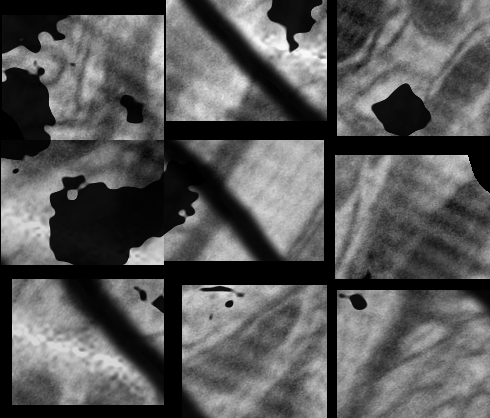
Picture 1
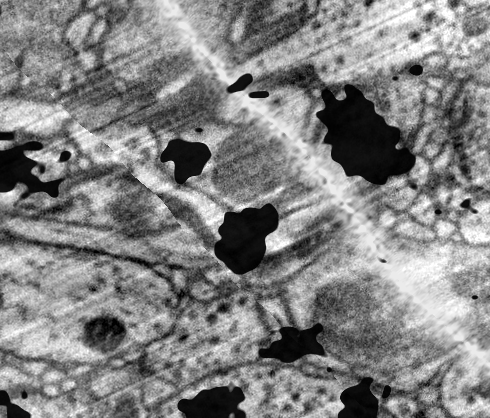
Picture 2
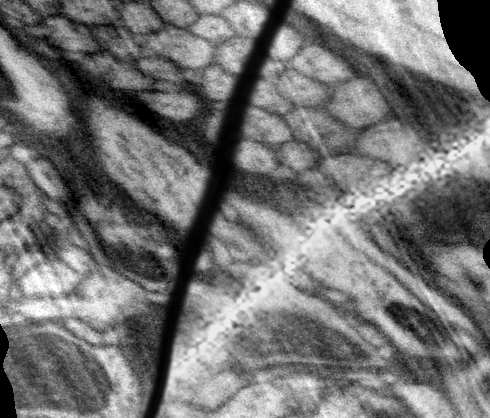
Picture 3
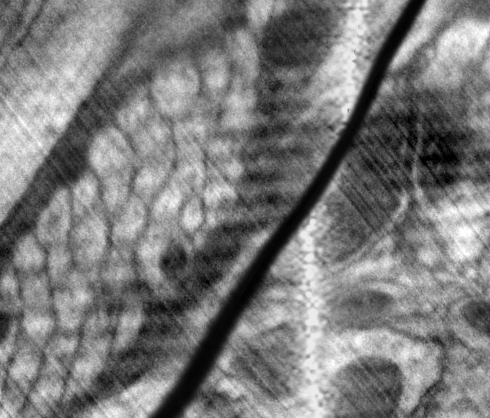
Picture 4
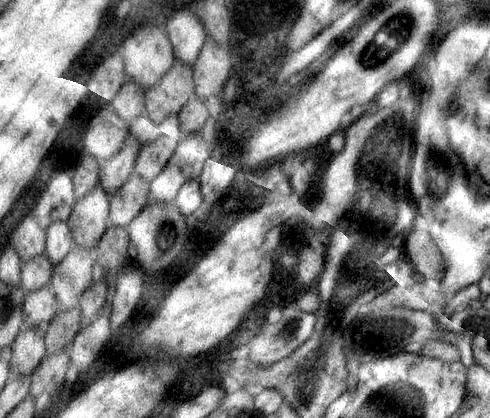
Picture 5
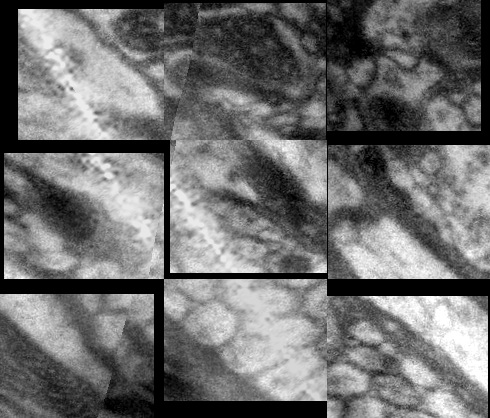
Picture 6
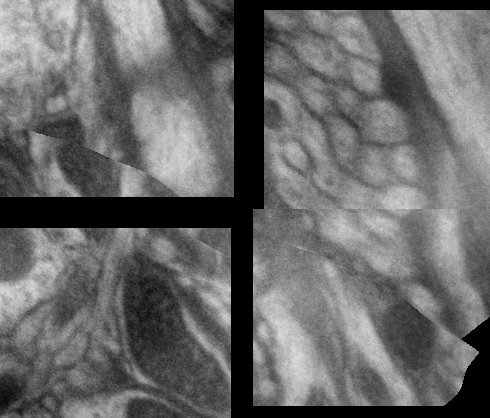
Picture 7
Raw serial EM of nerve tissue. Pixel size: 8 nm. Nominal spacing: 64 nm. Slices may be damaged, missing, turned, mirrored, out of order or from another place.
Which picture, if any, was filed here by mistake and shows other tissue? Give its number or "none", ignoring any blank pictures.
2

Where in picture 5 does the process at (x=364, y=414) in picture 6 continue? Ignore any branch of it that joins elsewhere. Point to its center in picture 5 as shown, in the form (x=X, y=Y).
(x=40, y=307)

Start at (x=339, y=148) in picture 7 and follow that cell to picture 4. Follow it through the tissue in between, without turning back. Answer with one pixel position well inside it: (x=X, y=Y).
(x=150, y=177)

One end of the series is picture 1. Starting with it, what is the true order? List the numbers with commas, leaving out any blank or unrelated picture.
1, 3, 5, 4, 7, 6

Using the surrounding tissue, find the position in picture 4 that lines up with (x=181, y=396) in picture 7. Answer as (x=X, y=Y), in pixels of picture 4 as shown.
(x=401, y=161)

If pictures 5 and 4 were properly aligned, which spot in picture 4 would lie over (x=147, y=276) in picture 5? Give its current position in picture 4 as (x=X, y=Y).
(x=156, y=293)

